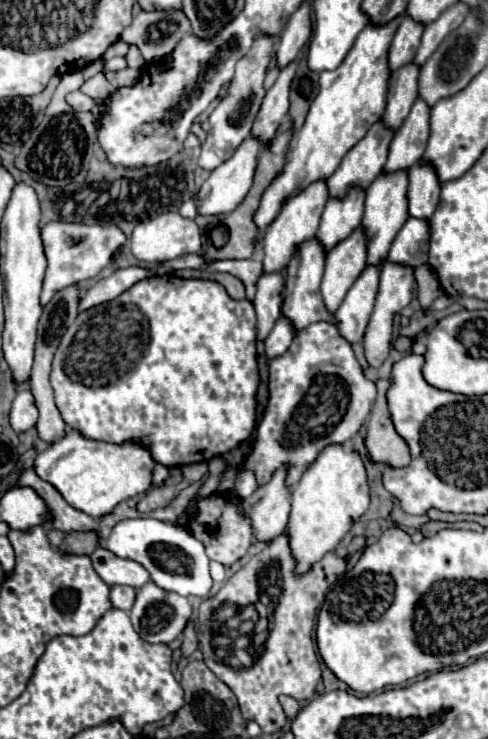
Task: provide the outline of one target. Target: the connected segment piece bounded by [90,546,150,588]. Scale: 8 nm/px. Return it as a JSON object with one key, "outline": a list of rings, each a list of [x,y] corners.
{"outline":[[[98,546],[92,552],[92,566],[96,570],[96,574],[108,584],[108,586],[116,586],[116,584],[124,584],[124,586],[132,586],[132,588],[140,588],[150,580],[150,574],[138,566],[136,562],[118,558],[114,554],[110,554],[106,548]]]}

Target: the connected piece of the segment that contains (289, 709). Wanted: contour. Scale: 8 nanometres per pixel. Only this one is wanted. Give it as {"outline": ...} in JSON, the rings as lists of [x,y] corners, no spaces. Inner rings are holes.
{"outline":[[[280,696],[280,704],[282,704],[282,708],[284,708],[286,718],[294,718],[294,716],[298,714],[298,710],[300,710],[298,702],[296,702],[294,698],[290,698],[290,696]]]}

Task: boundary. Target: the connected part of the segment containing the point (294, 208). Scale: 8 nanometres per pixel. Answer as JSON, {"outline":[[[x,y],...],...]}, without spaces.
{"outline":[[[314,182],[314,186],[308,186],[298,198],[292,198],[282,206],[282,212],[278,218],[268,226],[266,236],[264,236],[264,272],[274,274],[274,272],[284,272],[286,266],[290,264],[292,256],[298,252],[300,244],[312,240],[318,232],[320,216],[324,212],[324,206],[328,202],[328,190],[326,182]]]}

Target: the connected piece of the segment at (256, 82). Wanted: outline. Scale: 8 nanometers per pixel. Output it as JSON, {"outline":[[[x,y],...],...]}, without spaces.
{"outline":[[[256,38],[252,50],[236,64],[236,74],[234,80],[230,84],[230,90],[226,94],[226,98],[216,106],[216,110],[210,114],[210,132],[208,132],[208,140],[202,146],[202,154],[198,158],[198,166],[206,172],[212,172],[216,166],[220,166],[222,162],[226,162],[236,148],[250,136],[250,128],[252,122],[260,110],[262,98],[264,98],[264,72],[266,66],[272,58],[272,50],[274,50],[274,42],[278,42],[278,38]]]}

